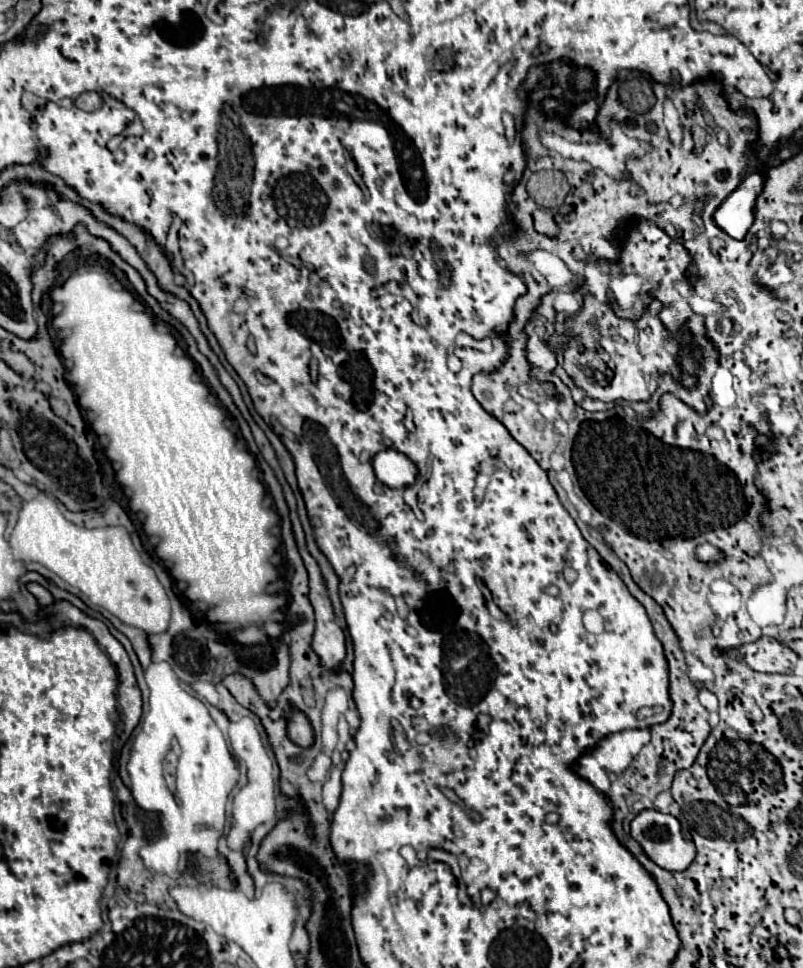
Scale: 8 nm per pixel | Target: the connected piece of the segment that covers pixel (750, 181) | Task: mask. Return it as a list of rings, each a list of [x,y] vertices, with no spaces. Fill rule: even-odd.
[[[753,172],[745,178],[745,182],[719,206],[715,212],[715,222],[721,230],[725,230],[731,238],[741,240],[749,226],[753,224],[753,202],[763,186],[763,174]]]

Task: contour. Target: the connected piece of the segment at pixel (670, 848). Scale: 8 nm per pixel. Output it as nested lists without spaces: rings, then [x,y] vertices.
[[[643,810],[639,812],[633,822],[631,822],[631,836],[641,844],[643,852],[661,868],[669,870],[669,872],[679,872],[685,870],[693,858],[695,858],[695,846],[693,840],[687,838],[681,830],[681,824],[677,818],[663,814],[659,810]]]

